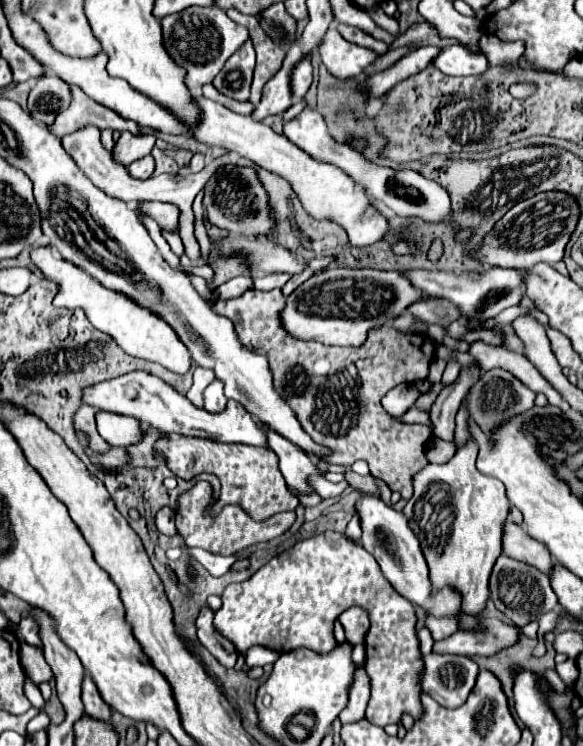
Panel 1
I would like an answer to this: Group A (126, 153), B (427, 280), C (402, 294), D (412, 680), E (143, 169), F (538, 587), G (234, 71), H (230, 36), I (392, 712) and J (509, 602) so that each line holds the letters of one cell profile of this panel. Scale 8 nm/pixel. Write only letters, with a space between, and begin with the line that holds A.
A
B
C
D I
E
F J
G
H

